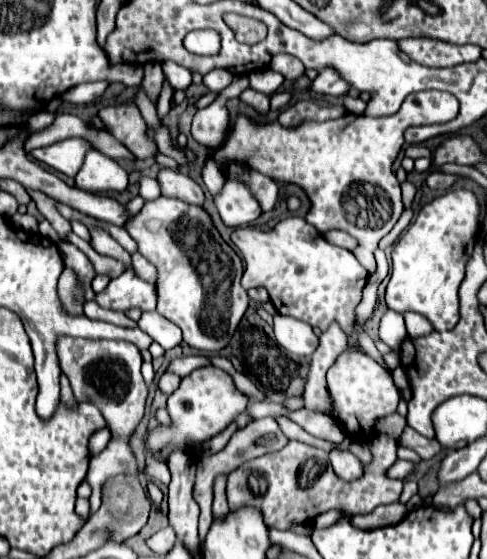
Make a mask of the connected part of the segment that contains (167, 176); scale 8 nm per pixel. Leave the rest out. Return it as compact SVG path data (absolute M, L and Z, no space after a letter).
M165 168L159 172L157 180L161 184L161 194L165 194L165 196L181 198L183 202L195 204L195 206L205 204L205 194L203 194L201 186L195 180L191 180L189 176L181 174L179 170Z

